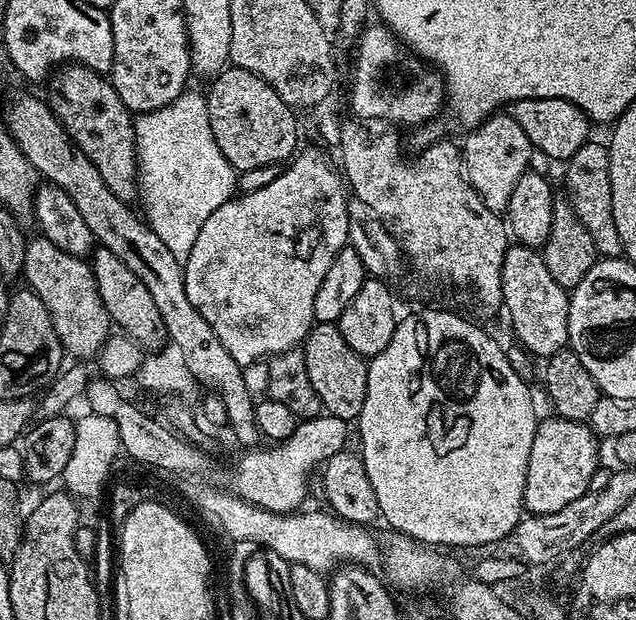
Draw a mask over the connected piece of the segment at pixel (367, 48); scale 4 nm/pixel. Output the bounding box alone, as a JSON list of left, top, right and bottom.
[350,26,446,127]

